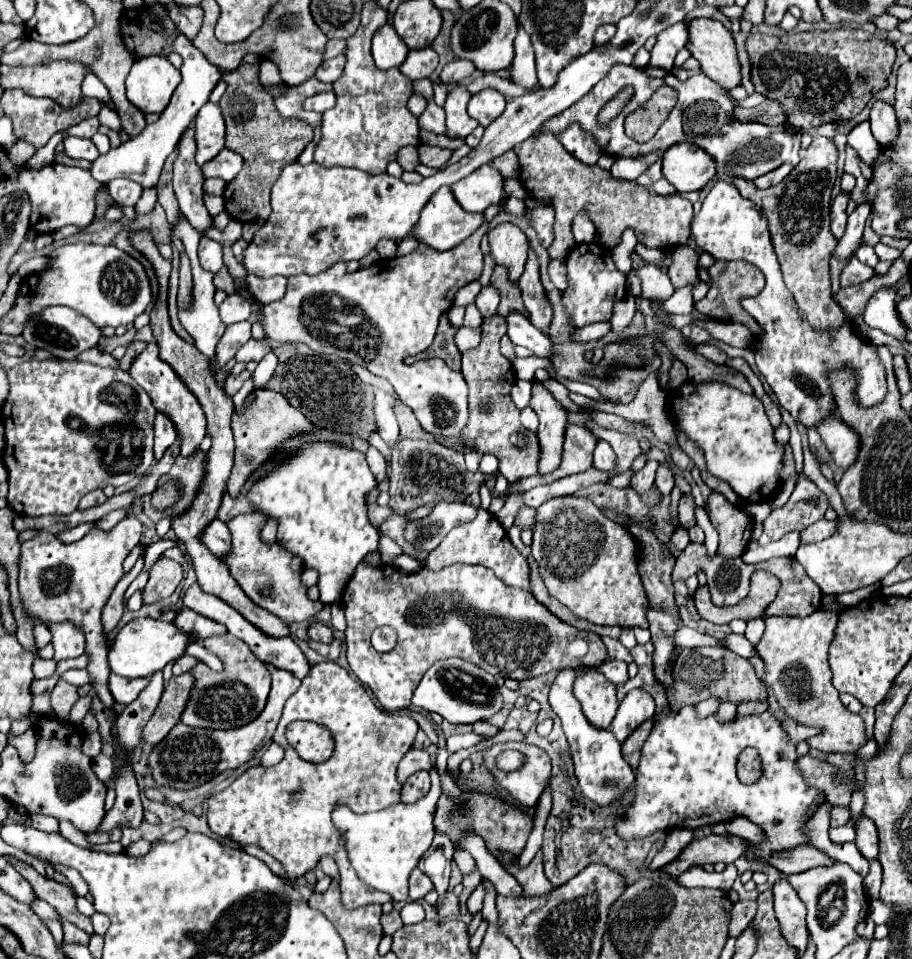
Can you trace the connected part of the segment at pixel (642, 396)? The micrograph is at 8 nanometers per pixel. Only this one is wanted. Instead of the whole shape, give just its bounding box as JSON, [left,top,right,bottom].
[569,373,678,445]

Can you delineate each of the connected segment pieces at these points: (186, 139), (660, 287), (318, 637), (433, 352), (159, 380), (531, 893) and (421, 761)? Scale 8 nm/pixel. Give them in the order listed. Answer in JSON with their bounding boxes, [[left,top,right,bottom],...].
[[174,125,212,233],[636,265,674,303],[308,621,332,643],[405,315,460,371],[130,343,206,457],[502,851,552,897],[398,749,438,783]]

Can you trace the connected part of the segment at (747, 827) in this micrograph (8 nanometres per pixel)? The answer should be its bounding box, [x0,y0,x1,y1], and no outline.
[724,817,764,843]

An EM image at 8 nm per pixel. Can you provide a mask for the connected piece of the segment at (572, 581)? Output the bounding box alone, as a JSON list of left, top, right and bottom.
[532,495,648,627]

